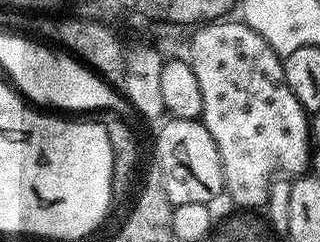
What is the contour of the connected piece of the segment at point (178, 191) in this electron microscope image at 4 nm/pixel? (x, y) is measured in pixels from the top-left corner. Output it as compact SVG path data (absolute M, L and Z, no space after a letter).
M194 118L167 119L168 123L156 134L158 169L164 177L166 196L173 206L182 204L215 203L219 194L225 193L222 160L214 144L214 136L204 127L203 121Z

